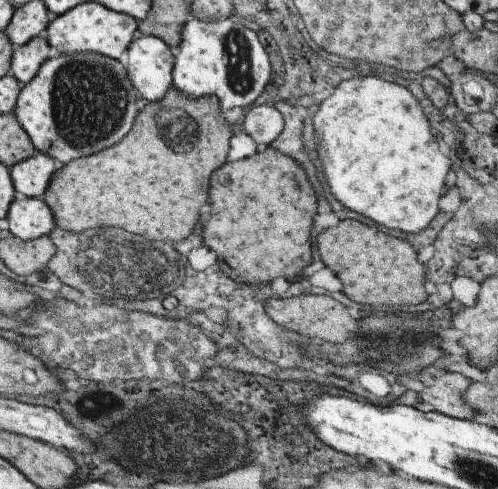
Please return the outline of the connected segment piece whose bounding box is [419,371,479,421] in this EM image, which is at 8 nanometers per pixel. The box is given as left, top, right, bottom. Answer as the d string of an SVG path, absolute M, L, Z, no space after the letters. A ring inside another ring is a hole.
M446 371L440 378L434 378L434 386L426 387L419 397L432 404L439 413L457 419L479 420L477 412L465 401L465 392L470 380L461 373Z

